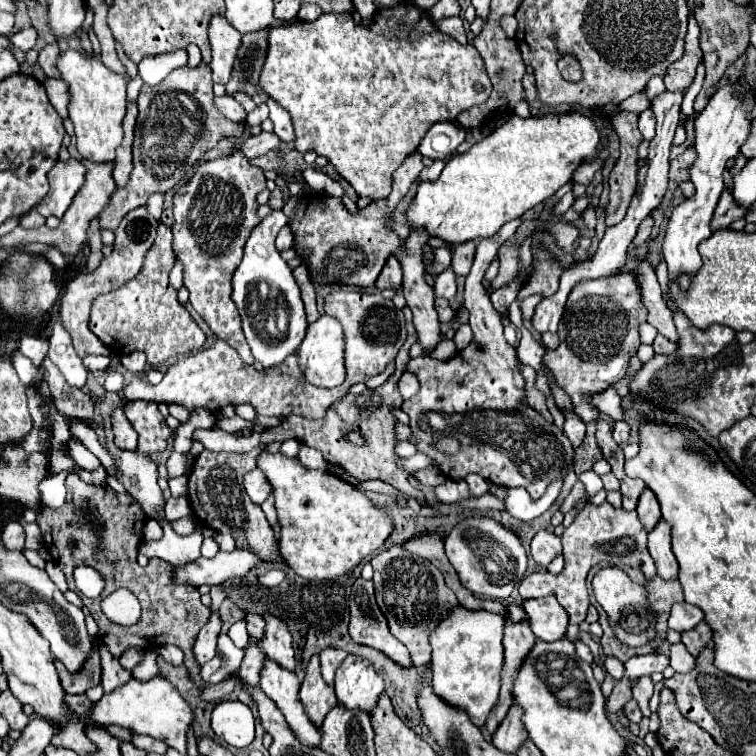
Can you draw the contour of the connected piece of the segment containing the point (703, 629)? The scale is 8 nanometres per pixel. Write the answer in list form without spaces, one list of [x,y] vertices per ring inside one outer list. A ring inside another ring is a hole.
[[[701,622],[701,624],[697,624],[697,628],[681,634],[681,642],[685,644],[685,648],[687,648],[693,656],[697,656],[699,650],[705,648],[709,640],[711,640],[711,628],[709,628],[705,622]]]

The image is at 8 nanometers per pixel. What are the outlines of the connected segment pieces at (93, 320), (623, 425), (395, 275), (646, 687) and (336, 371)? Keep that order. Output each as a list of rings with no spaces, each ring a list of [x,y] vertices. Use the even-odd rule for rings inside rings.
[[[165,224],[157,226],[157,238],[153,246],[147,250],[141,272],[127,282],[125,286],[97,296],[91,306],[89,326],[97,338],[117,356],[125,356],[131,352],[145,352],[147,362],[155,368],[155,364],[163,364],[173,356],[187,354],[191,350],[199,350],[205,344],[205,334],[191,318],[191,314],[179,304],[175,288],[169,284],[169,272],[175,262],[175,254],[171,248],[171,228]]]
[[[615,422],[615,426],[613,426],[613,438],[615,438],[617,444],[627,444],[629,432],[631,432],[631,428],[629,428],[627,422]]]
[[[389,256],[389,260],[387,260],[385,268],[381,270],[375,286],[377,286],[379,290],[385,290],[385,288],[399,290],[399,288],[401,288],[401,276],[403,276],[403,274],[401,274],[401,264],[397,262],[397,258]]]
[[[649,676],[639,678],[635,682],[635,686],[633,686],[633,698],[637,700],[637,704],[641,708],[641,714],[645,718],[651,714],[651,710],[649,710],[649,698],[651,698],[651,694],[653,694],[653,680]]]
[[[323,314],[317,322],[309,324],[307,336],[299,346],[299,366],[305,374],[305,380],[319,388],[335,388],[345,382],[345,342],[343,342],[343,328],[341,322],[333,316]]]

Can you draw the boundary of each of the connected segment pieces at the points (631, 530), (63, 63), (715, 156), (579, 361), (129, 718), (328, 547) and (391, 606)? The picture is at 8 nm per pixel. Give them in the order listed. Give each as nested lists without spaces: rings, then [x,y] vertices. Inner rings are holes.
[[[587,502],[583,510],[575,516],[573,524],[563,532],[563,548],[565,548],[565,570],[561,574],[549,574],[549,572],[533,572],[525,576],[519,584],[521,598],[543,598],[543,596],[555,596],[563,610],[569,614],[569,624],[581,624],[585,620],[587,608],[591,605],[587,591],[587,574],[589,570],[605,562],[607,558],[617,558],[627,566],[643,570],[647,578],[655,576],[653,558],[647,550],[647,532],[641,524],[637,512],[627,512],[623,508],[613,508],[609,502],[603,502],[601,506],[593,506]]]
[[[75,50],[63,52],[57,68],[61,70],[63,80],[71,86],[69,118],[75,126],[79,154],[91,162],[113,162],[115,148],[123,140],[121,122],[125,116],[125,80],[101,64],[99,58]]]
[[[737,82],[721,86],[705,106],[695,116],[695,152],[697,158],[689,168],[691,182],[695,186],[693,198],[685,198],[685,202],[677,204],[671,212],[671,218],[667,222],[665,230],[665,240],[663,240],[663,256],[669,266],[669,276],[679,282],[681,288],[689,286],[691,276],[701,268],[701,258],[697,252],[699,242],[707,240],[713,230],[711,230],[711,218],[715,212],[715,206],[719,202],[719,196],[723,192],[723,170],[729,158],[737,156],[739,148],[749,136],[751,122],[747,120],[747,114],[755,106],[755,90],[741,86]]]
[[[633,274],[581,280],[581,284],[569,294],[559,324],[561,344],[555,350],[545,352],[541,368],[547,370],[555,384],[569,394],[571,408],[583,422],[599,418],[599,410],[591,404],[591,398],[625,376],[629,358],[637,354],[641,344],[637,326],[645,322],[645,318],[641,290]]]
[[[133,678],[129,684],[117,688],[111,694],[105,694],[93,706],[91,718],[97,724],[117,724],[133,730],[135,734],[147,734],[159,738],[177,752],[187,752],[187,730],[193,724],[195,716],[191,706],[181,698],[179,690],[169,680],[153,678],[147,682],[139,682]]]
[[[263,452],[259,468],[275,490],[277,524],[281,526],[281,554],[307,580],[331,580],[349,574],[369,554],[377,552],[393,532],[393,518],[373,504],[365,492],[323,470],[303,468],[297,458]]]
[[[401,546],[379,552],[371,560],[371,566],[375,570],[373,584],[377,604],[389,622],[391,634],[409,648],[415,666],[425,666],[431,660],[429,634],[433,632],[433,628],[437,628],[441,618],[445,618],[455,606],[459,606],[457,596],[449,590],[443,574],[429,560],[405,552],[405,548]]]

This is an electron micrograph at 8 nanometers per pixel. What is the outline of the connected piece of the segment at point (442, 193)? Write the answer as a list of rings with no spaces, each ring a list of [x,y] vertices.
[[[565,114],[565,116],[541,116],[541,118],[519,118],[511,116],[503,126],[499,126],[493,134],[477,142],[471,150],[463,154],[455,154],[447,160],[441,176],[433,182],[419,182],[417,194],[405,210],[407,222],[411,228],[425,228],[429,238],[441,238],[447,244],[463,244],[469,240],[491,238],[497,230],[531,210],[533,206],[551,198],[563,184],[573,178],[573,172],[579,168],[583,158],[595,154],[601,146],[601,134],[595,124],[583,114]]]

